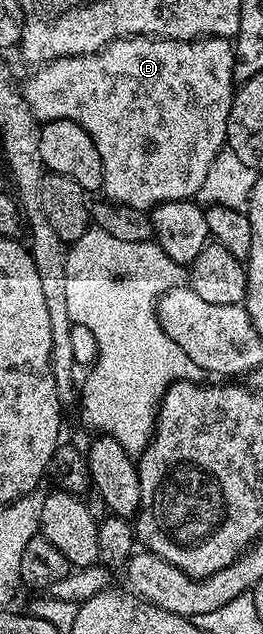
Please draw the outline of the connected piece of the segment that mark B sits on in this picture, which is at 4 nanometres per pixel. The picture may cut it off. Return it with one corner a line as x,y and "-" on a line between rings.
130,35
127,39
117,39
108,46
101,47
96,53
54,59
50,63
39,66
26,83
21,84
22,96
28,101
32,113
39,121
67,119
76,121
86,130
88,137
96,141
96,150
100,153
100,161
104,161
104,181
101,194
111,203
119,203
137,211
149,212
161,203
171,203
181,199
193,200
197,196
200,185
204,185
204,176
212,166
212,161
226,147
226,130
228,129
228,113
232,109
232,101
236,90
234,78
234,48
230,39
160,39
152,35

